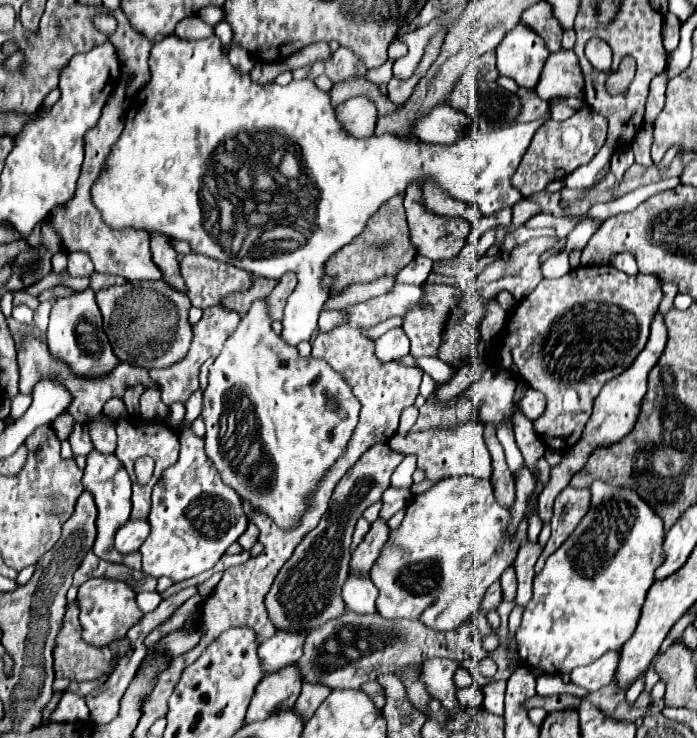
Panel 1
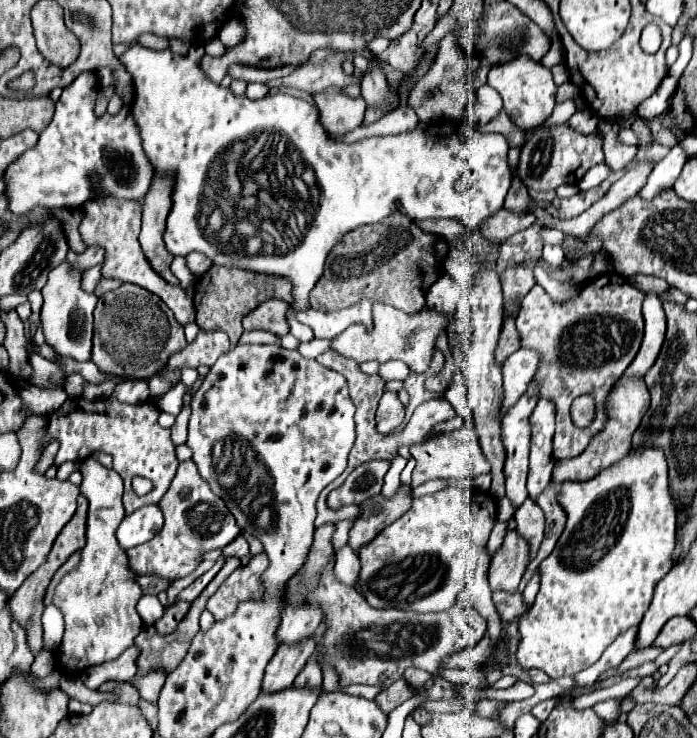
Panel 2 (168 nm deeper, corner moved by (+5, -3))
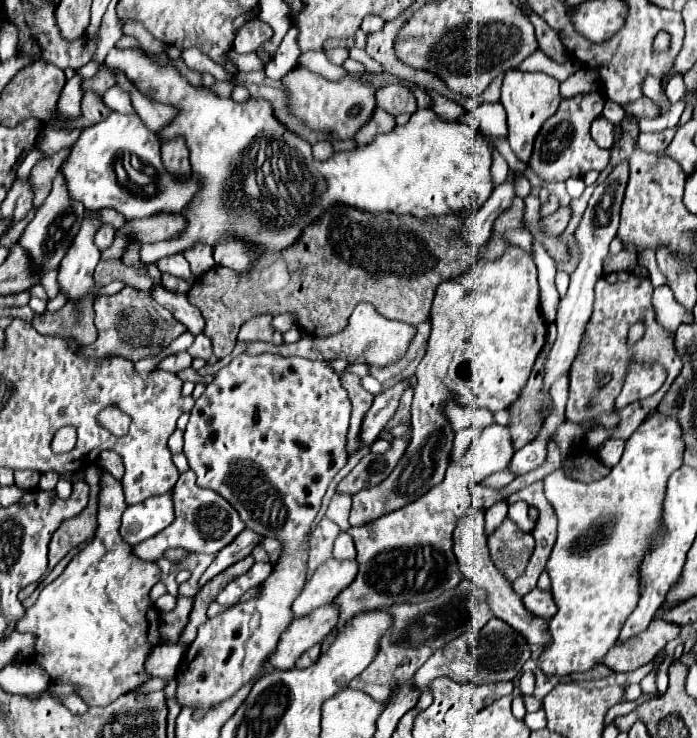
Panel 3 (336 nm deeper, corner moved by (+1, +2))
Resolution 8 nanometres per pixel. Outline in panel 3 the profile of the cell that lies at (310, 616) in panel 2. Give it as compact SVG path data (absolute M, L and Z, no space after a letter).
M327 560L317 568L311 580L303 586L301 594L293 602L293 612L297 618L303 618L317 610L319 606L325 606L333 602L333 598L345 590L357 574L357 562L339 562L339 560Z

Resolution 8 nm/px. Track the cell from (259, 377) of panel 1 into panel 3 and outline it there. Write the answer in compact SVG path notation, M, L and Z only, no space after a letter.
M263 352L263 354L239 354L235 356L227 366L223 366L213 382L207 386L207 390L203 392L201 398L195 400L195 406L191 410L191 418L187 422L187 428L185 428L185 446L183 446L183 452L189 460L189 466L191 470L197 474L197 482L199 486L203 488L211 488L215 492L219 492L241 516L241 520L245 522L245 526L253 532L257 532L259 536L265 536L265 538L275 538L281 542L283 546L283 552L279 556L279 560L275 562L273 566L273 572L259 584L259 590L261 594L251 598L251 600L245 600L245 602L239 602L231 608L227 608L223 614L215 616L215 618L209 618L205 624L199 626L199 632L197 632L197 638L191 646L187 646L185 654L183 654L183 660L179 664L179 670L177 670L177 690L175 690L175 700L181 708L185 706L191 706L193 708L193 718L199 720L203 718L213 706L229 700L239 688L243 688L245 684L249 684L251 680L255 680L261 672L263 672L263 664L265 660L269 658L269 654L277 648L277 642L281 638L281 634L289 628L289 624L293 622L293 610L291 610L291 604L293 600L301 594L301 588L305 586L305 576L307 576L307 560L309 560L309 532L311 532L311 524L321 508L321 498L323 494L327 492L327 486L329 482L333 480L333 476L347 464L347 450L345 450L345 438L347 438L347 430L349 430L349 420L351 420L351 398L347 394L347 390L341 386L339 382L339 374L335 370L331 370L325 362L319 362L319 360L307 360L307 358L283 358L279 354L269 354L269 352Z

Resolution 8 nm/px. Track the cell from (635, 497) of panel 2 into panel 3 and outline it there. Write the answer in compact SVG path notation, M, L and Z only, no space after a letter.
M653 414L625 442L619 464L605 478L587 484L567 478L558 469L543 479L545 497L559 518L559 536L547 562L557 612L547 620L551 642L537 660L545 674L587 672L613 648L619 630L639 602L641 562L651 552L651 542L665 534L663 500L667 480L681 464L679 424Z

